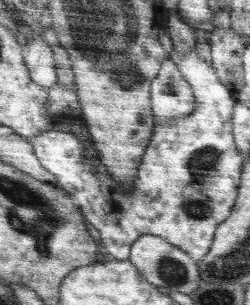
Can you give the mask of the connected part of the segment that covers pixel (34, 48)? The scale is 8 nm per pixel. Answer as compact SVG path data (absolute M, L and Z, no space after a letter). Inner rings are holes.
M41 37L28 38L24 45L24 61L36 85L46 88L57 84L56 64L53 49Z

